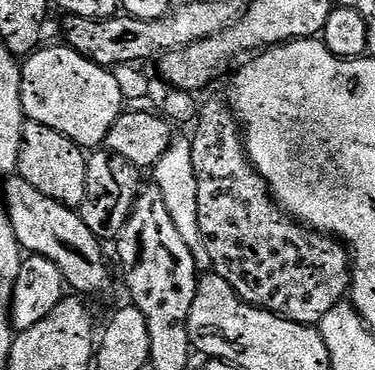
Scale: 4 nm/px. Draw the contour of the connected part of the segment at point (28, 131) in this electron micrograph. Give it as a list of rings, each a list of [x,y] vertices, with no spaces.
[[[26,121],[19,148],[17,174],[27,180],[31,188],[39,188],[43,196],[51,196],[51,200],[64,206],[79,208],[83,204],[83,188],[87,184],[87,154],[67,136],[55,132],[55,128]]]

